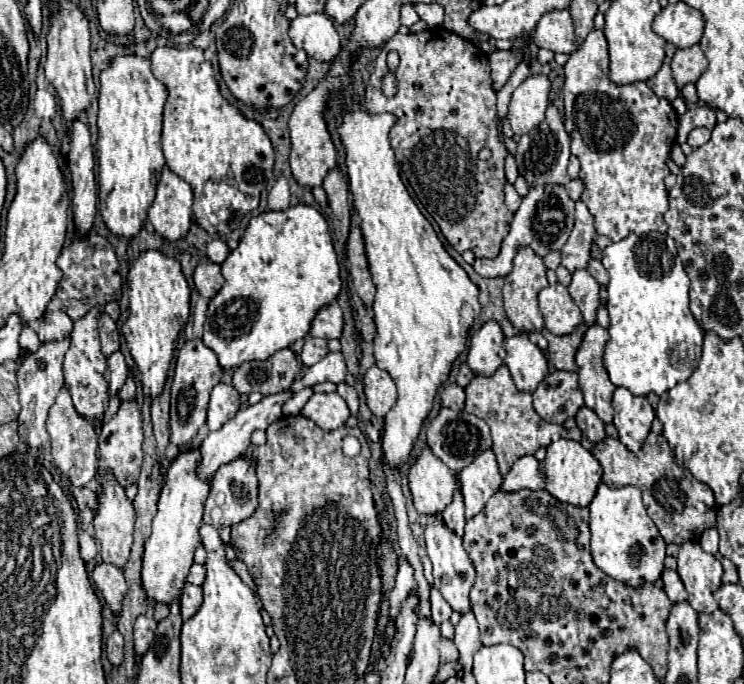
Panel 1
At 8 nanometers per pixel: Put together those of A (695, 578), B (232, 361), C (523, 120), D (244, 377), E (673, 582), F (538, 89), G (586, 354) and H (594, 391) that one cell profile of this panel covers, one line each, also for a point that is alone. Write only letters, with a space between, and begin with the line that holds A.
A
B
C F
D
E
G H

